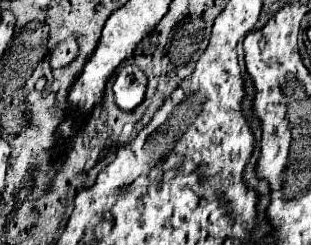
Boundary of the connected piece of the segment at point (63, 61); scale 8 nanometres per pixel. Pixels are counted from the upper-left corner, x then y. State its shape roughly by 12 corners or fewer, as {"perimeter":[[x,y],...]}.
{"perimeter":[[78,37],[54,47],[50,67],[68,67],[78,57]]}

